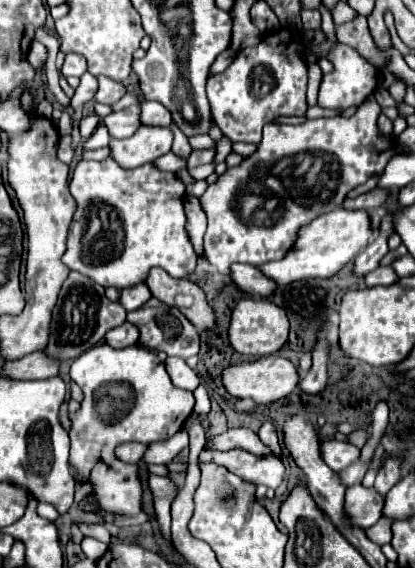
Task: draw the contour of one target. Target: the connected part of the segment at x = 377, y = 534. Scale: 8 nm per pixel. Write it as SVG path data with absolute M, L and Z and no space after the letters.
M380 518L374 526L370 526L370 528L366 530L366 536L368 536L372 542L376 542L376 544L386 544L386 542L390 542L390 540L392 540L390 524L392 524L390 520Z

